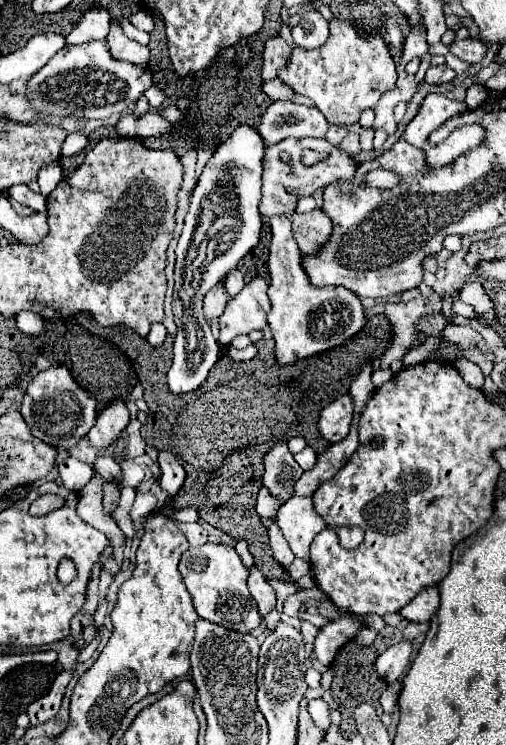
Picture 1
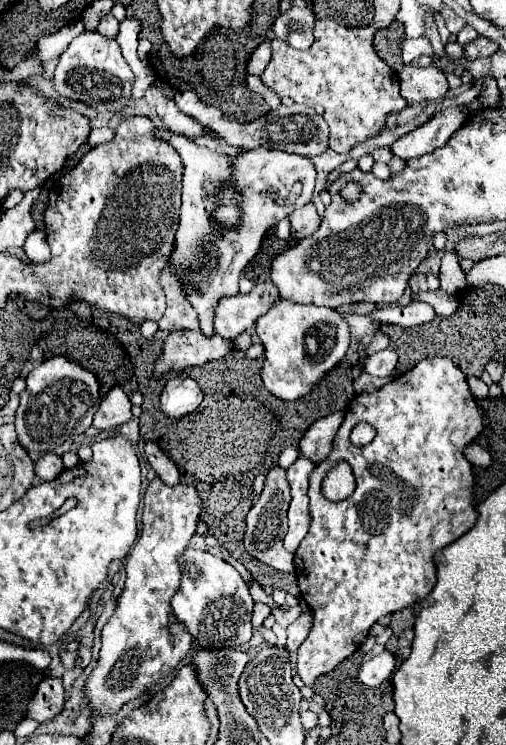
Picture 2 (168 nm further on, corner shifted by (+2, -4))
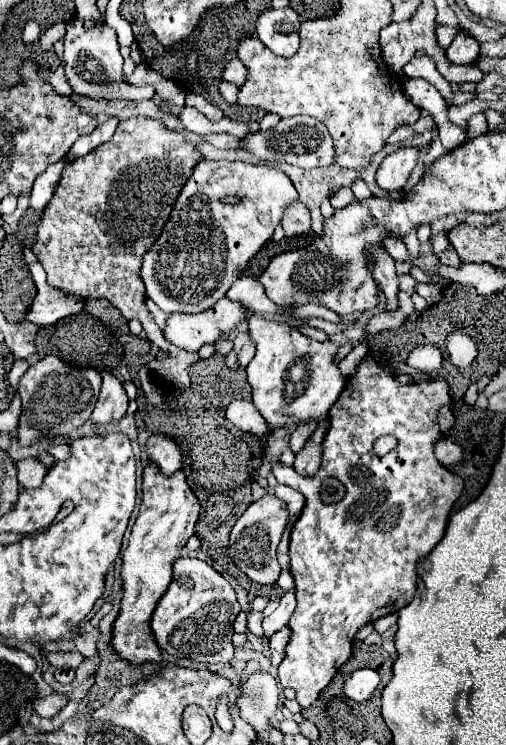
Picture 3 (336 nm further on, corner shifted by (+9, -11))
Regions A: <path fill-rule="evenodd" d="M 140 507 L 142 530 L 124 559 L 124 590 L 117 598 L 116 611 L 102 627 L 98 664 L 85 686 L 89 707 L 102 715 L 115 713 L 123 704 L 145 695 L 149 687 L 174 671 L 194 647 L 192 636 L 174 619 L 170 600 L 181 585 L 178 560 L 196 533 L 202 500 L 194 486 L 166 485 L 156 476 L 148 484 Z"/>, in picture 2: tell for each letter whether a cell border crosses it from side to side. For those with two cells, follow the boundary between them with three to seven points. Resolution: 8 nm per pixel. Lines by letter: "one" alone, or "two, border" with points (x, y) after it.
A: one

